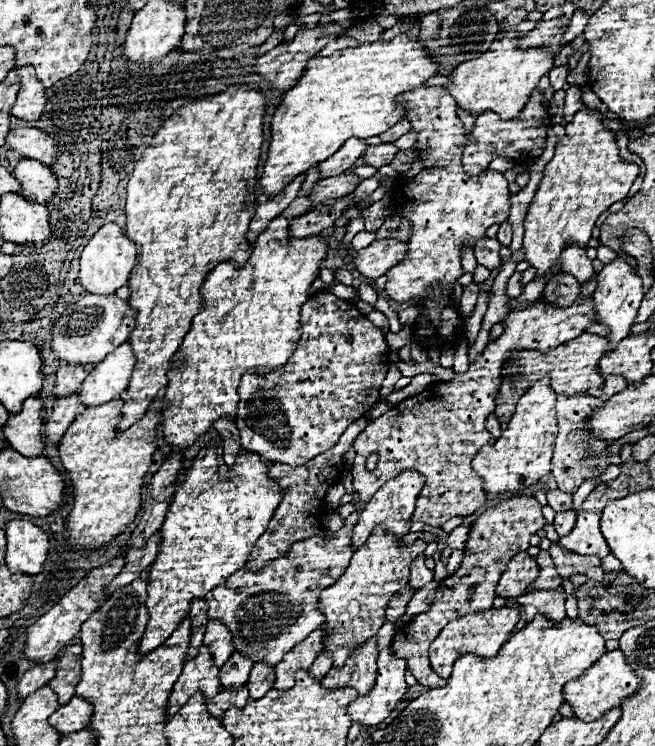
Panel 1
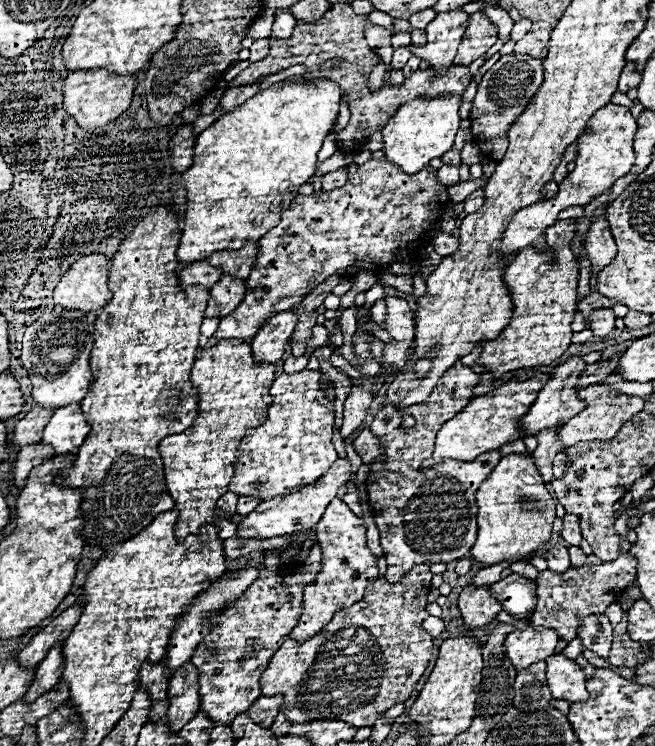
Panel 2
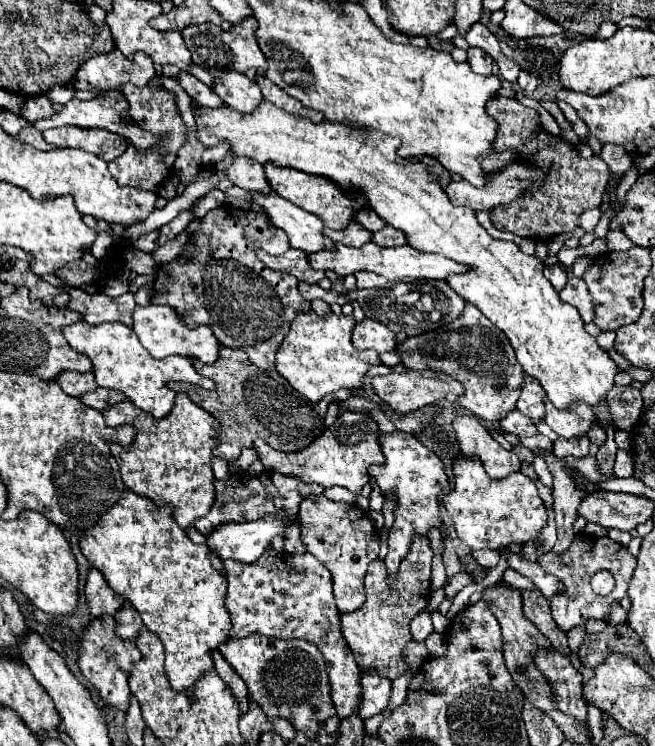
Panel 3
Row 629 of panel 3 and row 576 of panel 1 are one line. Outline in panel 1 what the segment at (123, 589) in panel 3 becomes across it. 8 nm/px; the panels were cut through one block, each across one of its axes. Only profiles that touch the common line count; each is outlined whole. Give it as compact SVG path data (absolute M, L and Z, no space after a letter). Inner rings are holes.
M218 440L216 446L206 448L206 452L200 454L192 462L192 466L184 472L170 500L166 518L160 526L160 536L162 536L160 550L148 572L146 608L148 608L150 618L148 618L144 636L140 640L138 654L144 656L156 650L158 646L162 646L172 636L172 632L180 626L180 622L184 620L194 600L204 598L206 592L224 584L238 568L246 564L254 544L258 542L258 536L266 532L270 516L274 514L274 508L278 508L282 500L282 492L278 484L274 484L274 480L266 476L266 464L268 460L260 458L258 454L242 450L236 458L236 464L228 468L222 460L222 442Z

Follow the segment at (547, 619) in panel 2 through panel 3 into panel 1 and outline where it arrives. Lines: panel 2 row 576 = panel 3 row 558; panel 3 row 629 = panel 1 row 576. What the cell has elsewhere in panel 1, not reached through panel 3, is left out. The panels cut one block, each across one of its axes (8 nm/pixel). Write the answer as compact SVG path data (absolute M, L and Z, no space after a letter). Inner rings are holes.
M556 542L550 546L550 554L562 580L570 580L570 576L574 574L584 574L588 568L602 566L602 560L598 556L580 556L574 552L562 552L562 548L558 548Z

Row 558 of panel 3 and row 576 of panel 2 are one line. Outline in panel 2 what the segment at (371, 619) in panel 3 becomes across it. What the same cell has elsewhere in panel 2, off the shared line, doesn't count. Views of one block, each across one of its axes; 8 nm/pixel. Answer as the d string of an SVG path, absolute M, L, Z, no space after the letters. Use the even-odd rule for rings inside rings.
M418 564L406 572L402 582L386 582L384 578L376 578L368 584L366 594L356 604L334 614L328 626L324 626L316 636L306 642L296 642L290 636L284 638L280 650L272 656L268 668L264 670L260 684L262 694L274 696L282 694L284 704L282 712L290 722L306 722L306 720L346 720L348 724L374 726L374 722L394 704L406 702L420 676L424 674L430 652L432 652L432 636L422 628L422 620L428 616L428 592L430 592L430 566Z

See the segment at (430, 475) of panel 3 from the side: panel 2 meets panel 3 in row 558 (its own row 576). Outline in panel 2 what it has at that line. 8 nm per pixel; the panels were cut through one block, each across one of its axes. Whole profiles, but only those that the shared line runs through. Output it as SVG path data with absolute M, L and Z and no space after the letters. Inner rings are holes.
M456 362L422 404L406 408L388 404L374 416L370 430L380 438L384 452L370 464L366 490L380 530L380 546L388 562L384 578L390 582L402 580L414 564L460 560L474 546L478 514L474 496L492 468L500 462L500 452L484 452L472 462L442 460L426 470L420 464L432 456L438 428L470 402L478 382L480 374L472 372L462 362ZM404 416L412 416L416 424L412 428L400 428Z

